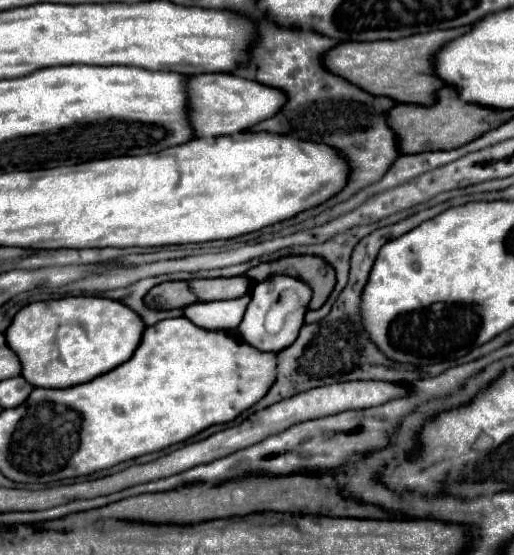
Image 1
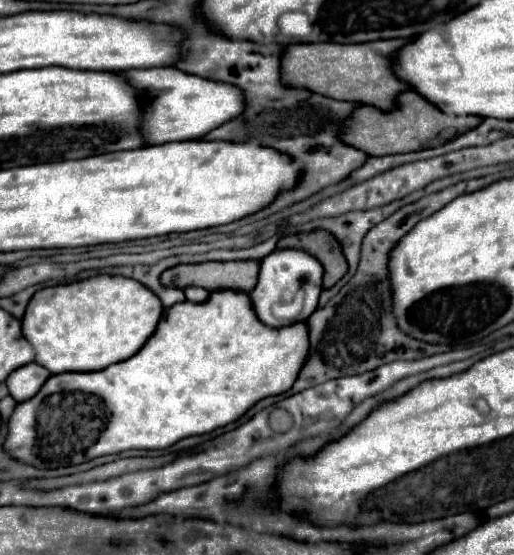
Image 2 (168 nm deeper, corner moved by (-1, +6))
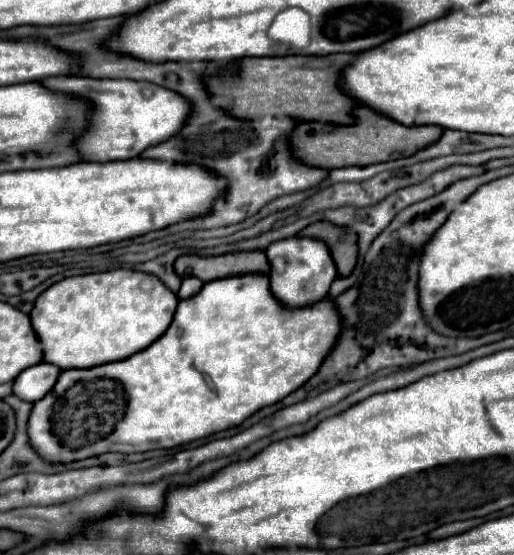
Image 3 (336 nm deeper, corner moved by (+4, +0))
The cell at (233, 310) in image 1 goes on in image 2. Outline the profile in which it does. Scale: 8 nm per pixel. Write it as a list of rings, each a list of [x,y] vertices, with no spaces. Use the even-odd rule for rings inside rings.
[[[189,287],[189,289],[185,289],[185,297],[193,303],[203,303],[203,301],[207,301],[209,291],[203,287]]]

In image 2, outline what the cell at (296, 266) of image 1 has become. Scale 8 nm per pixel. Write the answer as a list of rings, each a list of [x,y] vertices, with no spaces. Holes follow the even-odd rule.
[[[315,229],[309,233],[295,233],[281,237],[279,247],[297,247],[313,253],[315,257],[321,259],[325,265],[325,277],[323,277],[323,287],[329,289],[333,287],[345,273],[347,273],[347,259],[341,251],[339,241],[325,229]]]

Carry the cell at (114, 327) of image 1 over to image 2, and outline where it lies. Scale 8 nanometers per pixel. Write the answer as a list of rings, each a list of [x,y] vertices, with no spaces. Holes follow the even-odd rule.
[[[95,275],[83,281],[37,291],[23,317],[23,335],[35,349],[35,361],[45,365],[53,375],[63,371],[99,371],[107,365],[133,357],[157,329],[161,315],[163,305],[159,297],[139,281],[123,275]]]

